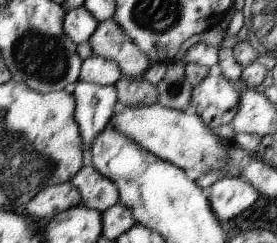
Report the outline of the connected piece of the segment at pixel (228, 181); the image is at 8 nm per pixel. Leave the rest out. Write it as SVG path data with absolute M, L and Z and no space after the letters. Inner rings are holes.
M225 176L218 179L212 185L210 192L210 207L220 221L236 217L238 213L254 205L254 201L260 200L256 189L239 176L235 178Z

